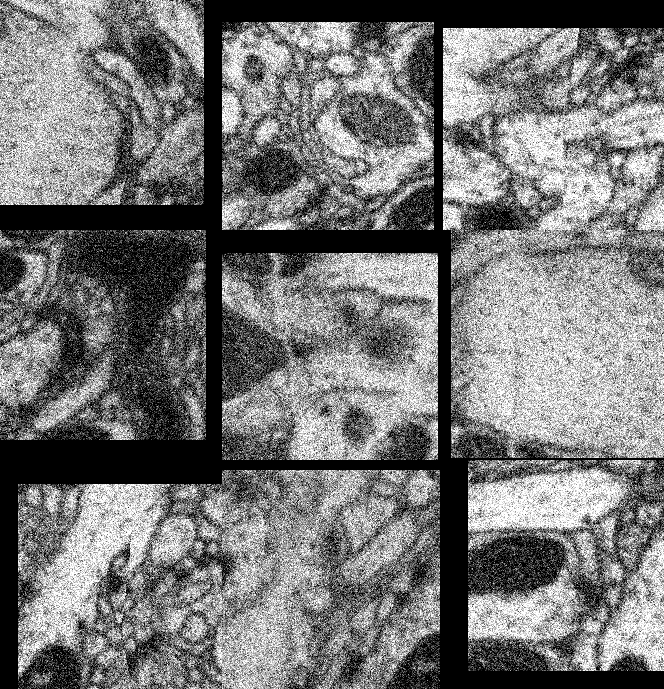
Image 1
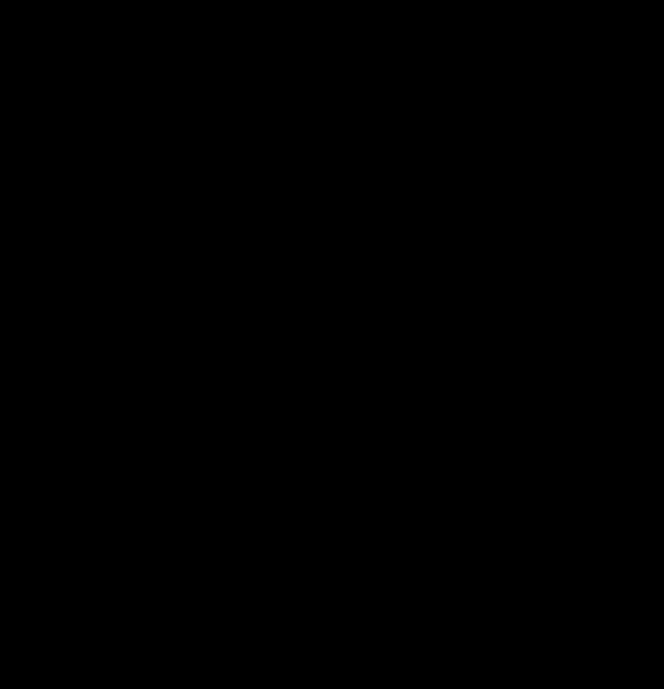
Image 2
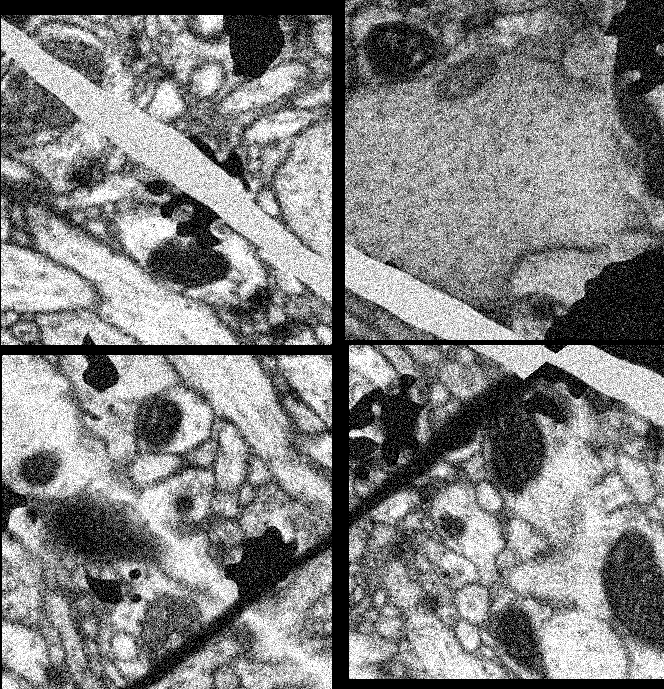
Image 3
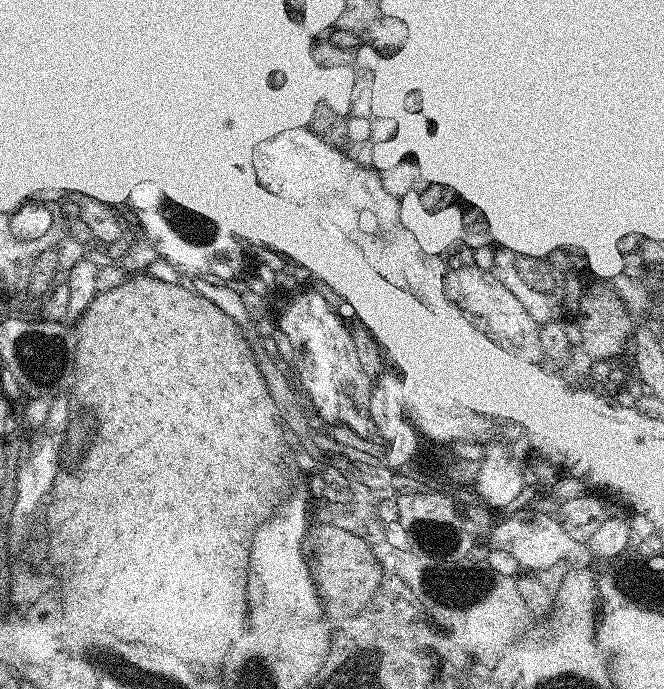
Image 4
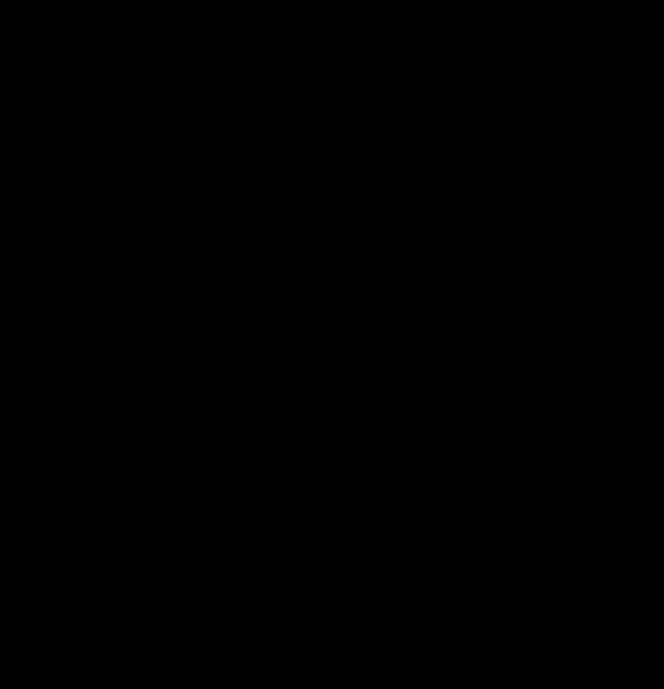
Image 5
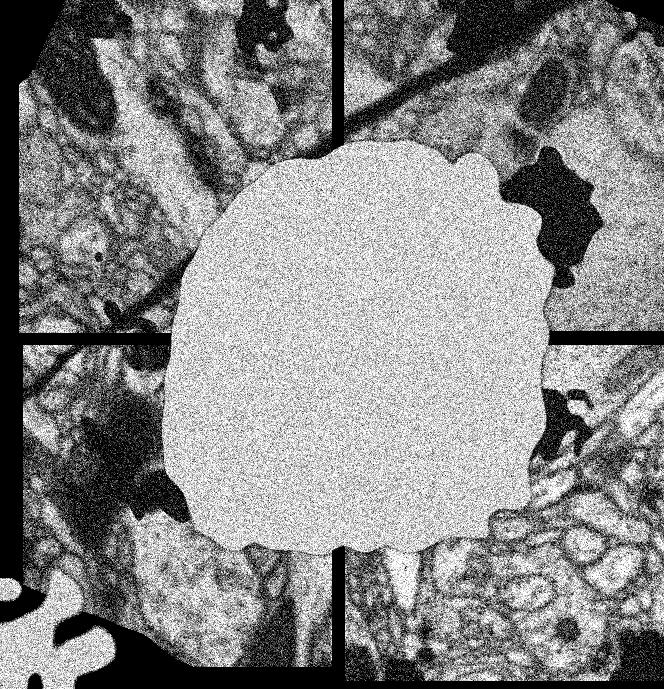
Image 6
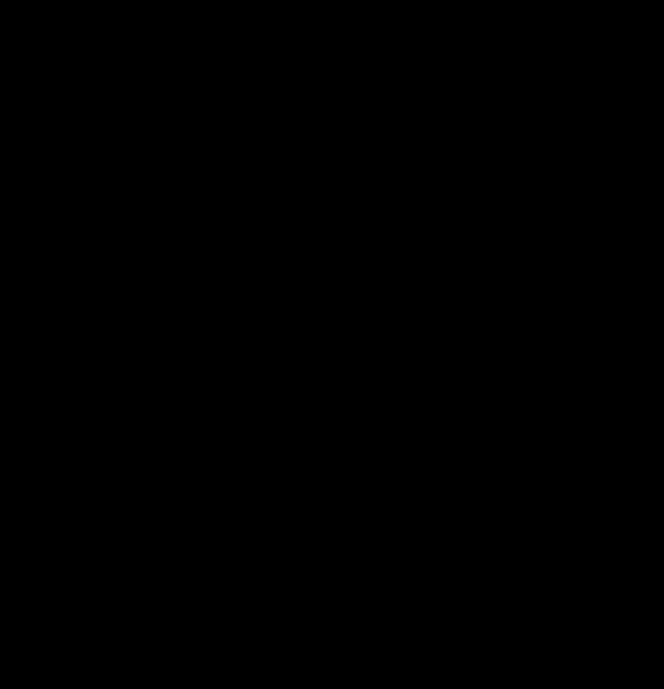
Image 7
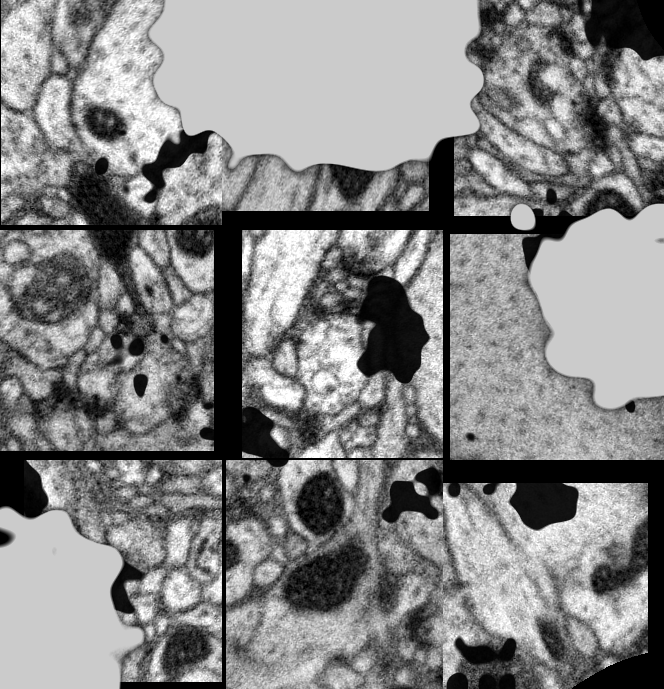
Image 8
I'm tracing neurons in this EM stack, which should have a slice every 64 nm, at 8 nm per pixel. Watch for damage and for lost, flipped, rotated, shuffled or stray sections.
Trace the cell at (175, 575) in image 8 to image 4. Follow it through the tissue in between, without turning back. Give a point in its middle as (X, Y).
(612, 537)

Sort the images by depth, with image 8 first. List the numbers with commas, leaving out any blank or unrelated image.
8, 3, 4, 6, 1

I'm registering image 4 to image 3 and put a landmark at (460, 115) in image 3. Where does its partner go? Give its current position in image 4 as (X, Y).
(119, 431)

